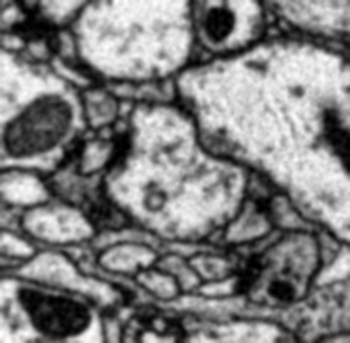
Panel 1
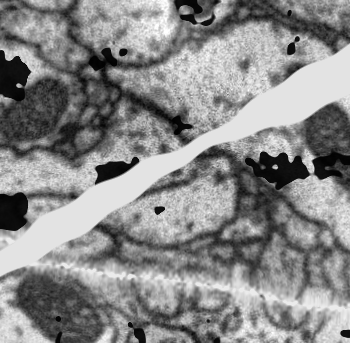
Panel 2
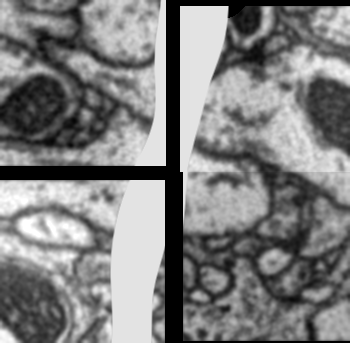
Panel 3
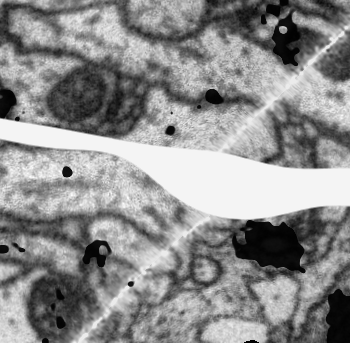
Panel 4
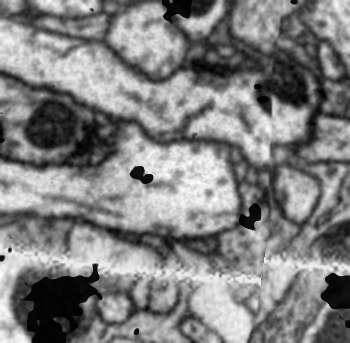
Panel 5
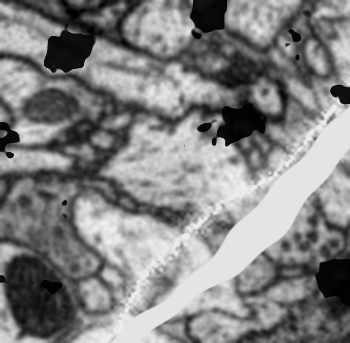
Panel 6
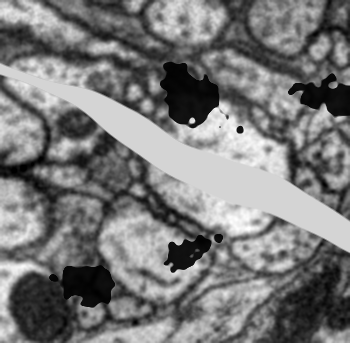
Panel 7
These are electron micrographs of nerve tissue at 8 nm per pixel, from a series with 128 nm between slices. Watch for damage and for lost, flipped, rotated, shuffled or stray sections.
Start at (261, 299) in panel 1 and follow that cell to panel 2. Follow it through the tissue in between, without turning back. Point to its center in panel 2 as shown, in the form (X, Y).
(282, 270)

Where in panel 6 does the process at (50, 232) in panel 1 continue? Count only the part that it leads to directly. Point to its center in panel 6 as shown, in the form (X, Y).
(141, 246)

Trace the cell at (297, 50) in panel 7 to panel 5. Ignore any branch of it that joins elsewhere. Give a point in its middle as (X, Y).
(273, 3)

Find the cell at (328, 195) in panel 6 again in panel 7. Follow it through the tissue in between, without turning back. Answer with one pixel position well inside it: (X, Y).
(331, 155)

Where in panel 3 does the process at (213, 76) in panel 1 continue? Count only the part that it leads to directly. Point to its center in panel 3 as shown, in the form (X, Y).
(314, 117)

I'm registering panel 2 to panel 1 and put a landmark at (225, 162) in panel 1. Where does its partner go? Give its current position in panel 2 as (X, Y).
(219, 165)

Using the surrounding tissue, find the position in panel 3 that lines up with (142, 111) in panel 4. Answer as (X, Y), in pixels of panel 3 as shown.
(109, 126)

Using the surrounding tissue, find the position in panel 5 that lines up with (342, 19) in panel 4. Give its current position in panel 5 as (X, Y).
(314, 44)

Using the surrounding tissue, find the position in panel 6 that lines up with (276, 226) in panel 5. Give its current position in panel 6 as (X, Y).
(312, 243)

